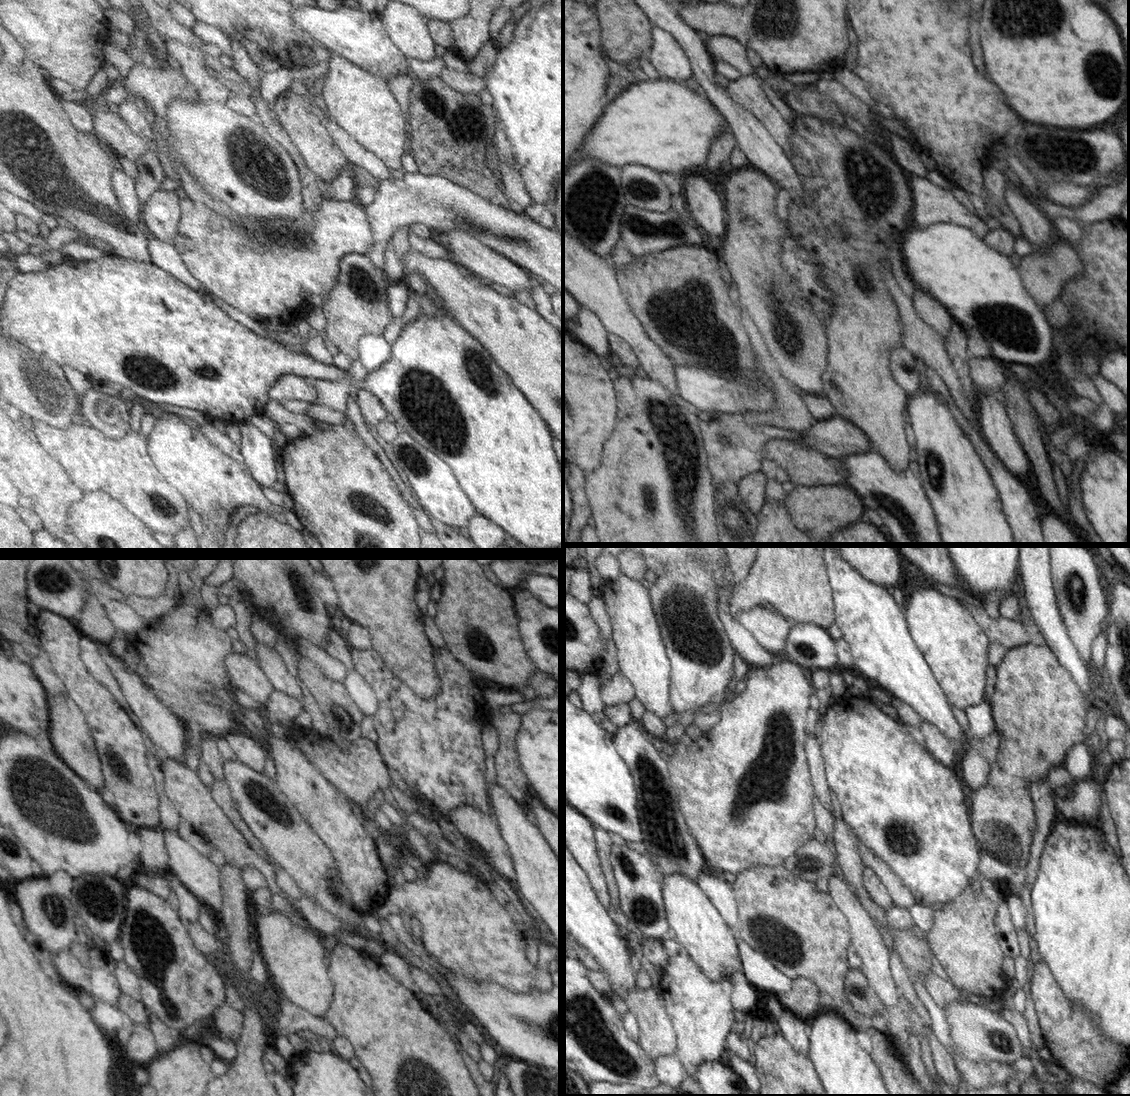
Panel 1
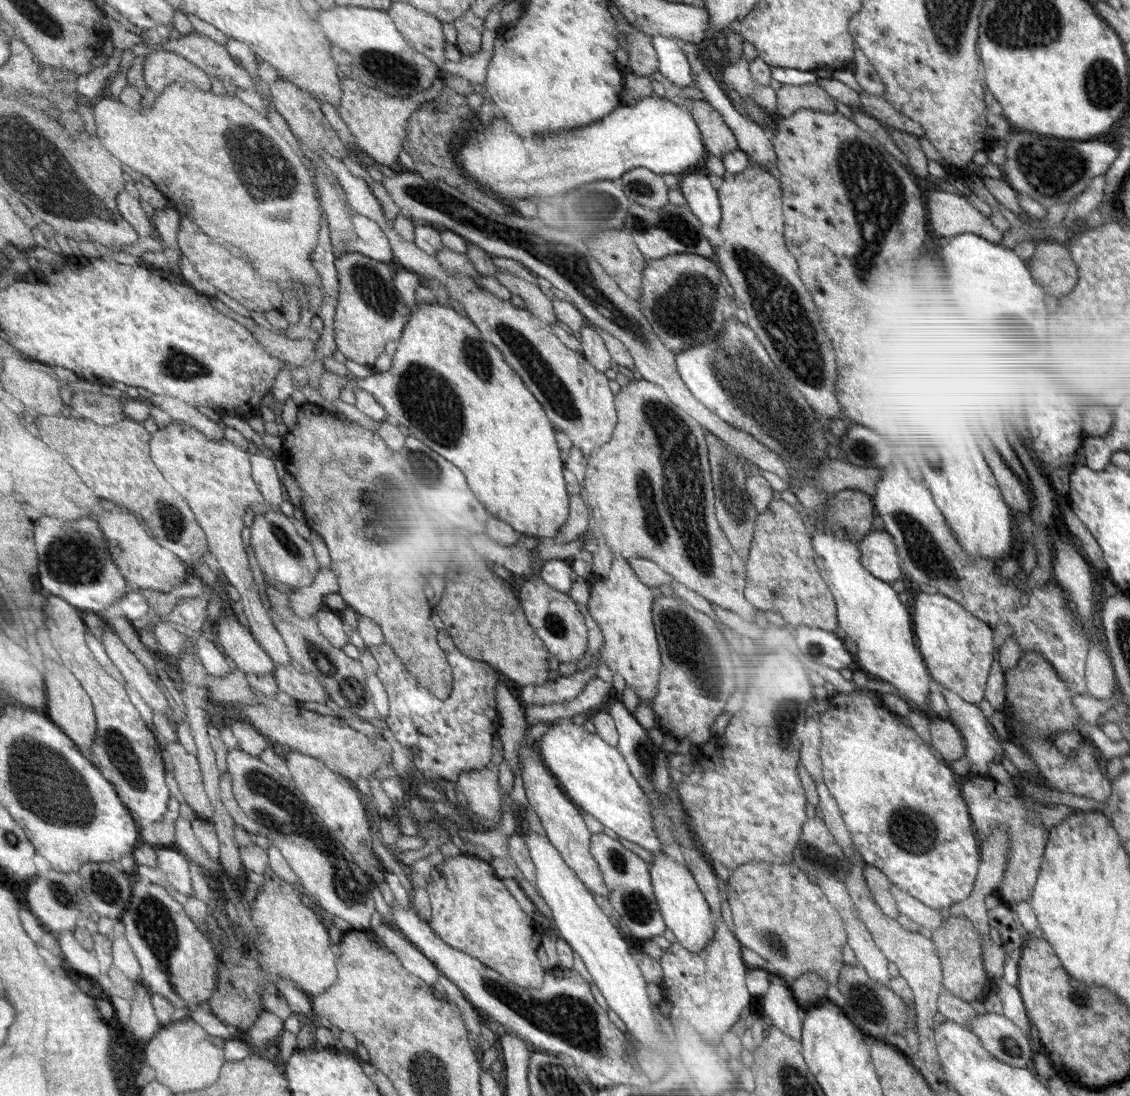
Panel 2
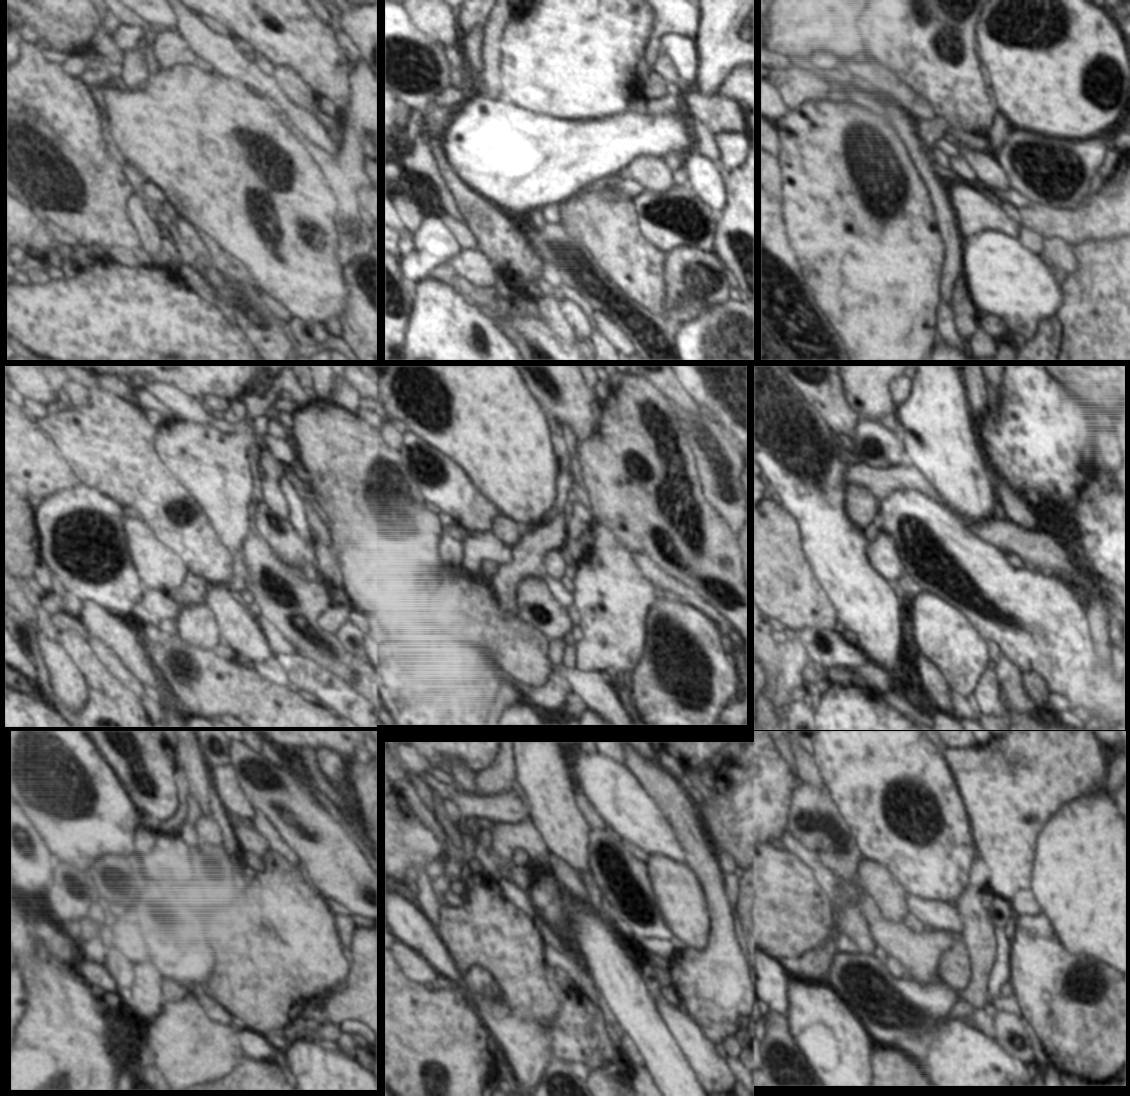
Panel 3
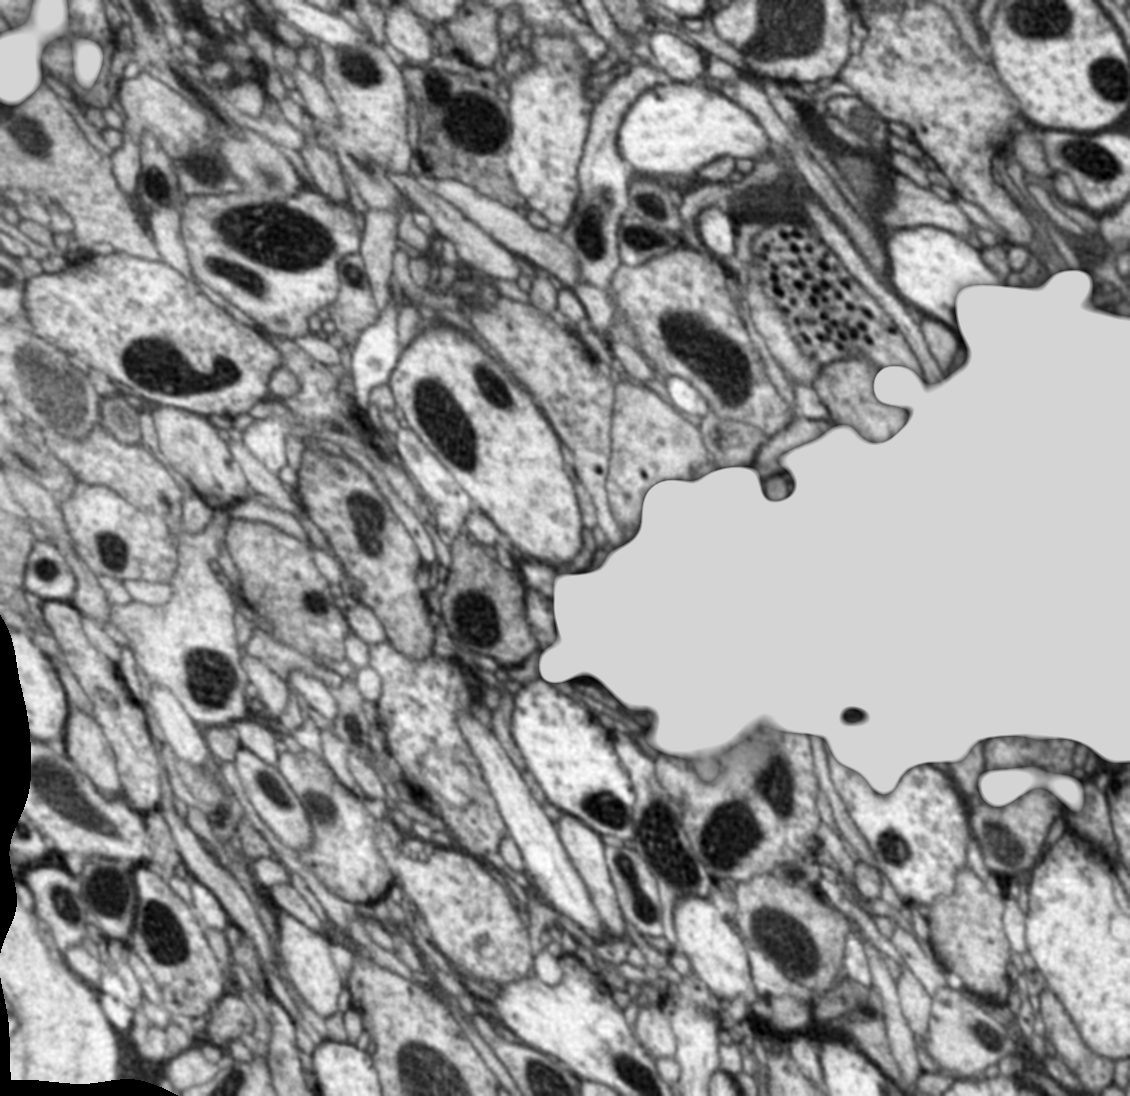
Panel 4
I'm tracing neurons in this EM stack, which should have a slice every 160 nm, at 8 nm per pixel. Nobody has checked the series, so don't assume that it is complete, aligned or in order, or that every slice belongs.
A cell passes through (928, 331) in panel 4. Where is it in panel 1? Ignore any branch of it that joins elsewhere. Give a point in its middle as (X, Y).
(931, 311)

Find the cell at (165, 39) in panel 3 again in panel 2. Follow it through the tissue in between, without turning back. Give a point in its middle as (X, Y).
(163, 68)

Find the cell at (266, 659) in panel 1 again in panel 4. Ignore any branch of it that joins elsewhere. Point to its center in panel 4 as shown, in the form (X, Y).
(316, 692)

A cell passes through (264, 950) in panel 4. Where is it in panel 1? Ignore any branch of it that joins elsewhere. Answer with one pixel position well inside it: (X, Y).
(204, 878)

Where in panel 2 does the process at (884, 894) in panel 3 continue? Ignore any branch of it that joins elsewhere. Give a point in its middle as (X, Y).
(877, 883)

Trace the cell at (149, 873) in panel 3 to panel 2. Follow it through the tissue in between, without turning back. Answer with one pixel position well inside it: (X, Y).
(173, 868)

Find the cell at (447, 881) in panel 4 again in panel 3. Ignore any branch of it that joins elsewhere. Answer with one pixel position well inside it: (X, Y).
(489, 932)

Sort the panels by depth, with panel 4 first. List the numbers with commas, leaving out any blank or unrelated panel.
4, 1, 2, 3

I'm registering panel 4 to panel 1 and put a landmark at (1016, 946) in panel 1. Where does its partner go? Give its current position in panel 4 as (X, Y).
(1016, 948)

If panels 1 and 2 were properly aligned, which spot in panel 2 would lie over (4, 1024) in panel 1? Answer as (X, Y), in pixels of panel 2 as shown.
(11, 1012)

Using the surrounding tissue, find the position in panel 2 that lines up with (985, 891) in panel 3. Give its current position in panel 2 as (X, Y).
(990, 902)

